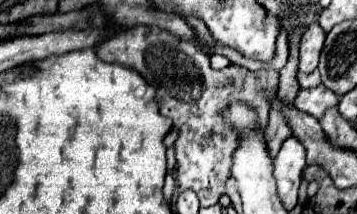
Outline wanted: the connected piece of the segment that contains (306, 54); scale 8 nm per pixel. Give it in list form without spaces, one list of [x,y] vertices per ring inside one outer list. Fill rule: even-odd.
[[[312,22],[306,32],[302,34],[302,40],[300,40],[300,72],[314,72],[316,66],[318,66],[318,58],[320,58],[320,52],[322,52],[322,46],[324,46],[324,38],[326,38],[326,32],[320,28],[320,24]]]

